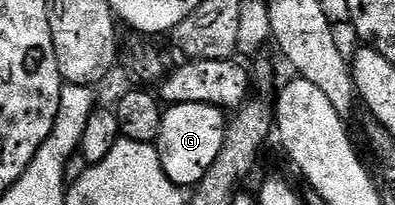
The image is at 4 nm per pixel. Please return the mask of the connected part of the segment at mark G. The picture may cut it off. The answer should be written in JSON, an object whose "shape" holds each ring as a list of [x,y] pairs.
{"shape":[[[179,104],[169,106],[162,113],[155,145],[163,172],[167,172],[176,186],[192,188],[203,180],[203,176],[207,176],[207,168],[215,164],[215,156],[219,156],[219,148],[223,148],[226,125],[226,111],[211,104]]]}

